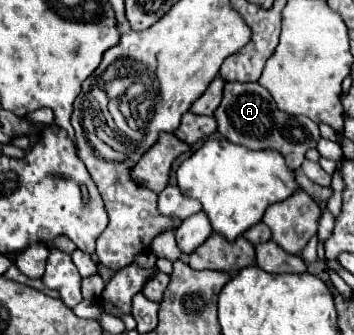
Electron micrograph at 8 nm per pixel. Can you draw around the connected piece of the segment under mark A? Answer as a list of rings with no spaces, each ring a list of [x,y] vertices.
[[[226,83],[224,99],[214,113],[218,131],[232,143],[248,149],[276,149],[286,157],[286,165],[296,171],[304,161],[304,153],[314,149],[320,141],[320,131],[314,121],[302,115],[282,113],[270,93],[260,83]]]

